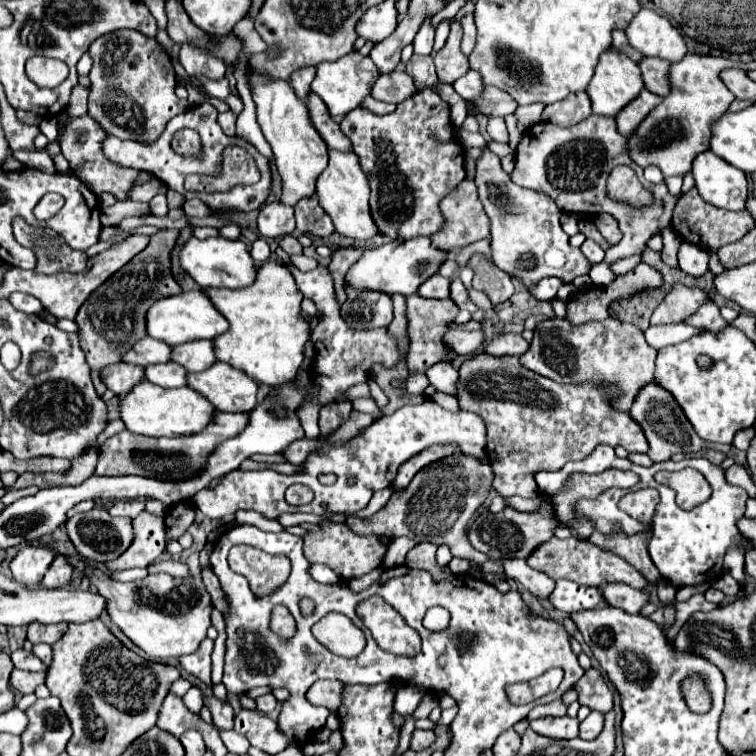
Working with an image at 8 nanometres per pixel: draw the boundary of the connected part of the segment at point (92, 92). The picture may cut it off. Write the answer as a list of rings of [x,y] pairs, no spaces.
[[[121,29],[107,33],[99,39],[95,39],[89,47],[89,55],[93,59],[93,67],[89,73],[91,87],[89,87],[89,115],[103,127],[107,129],[109,135],[115,135],[119,139],[137,139],[137,141],[155,141],[167,121],[173,115],[185,113],[189,109],[187,101],[181,101],[175,95],[175,71],[171,67],[171,59],[165,53],[165,49],[157,43],[157,39],[149,39],[141,35],[139,31],[131,29]]]

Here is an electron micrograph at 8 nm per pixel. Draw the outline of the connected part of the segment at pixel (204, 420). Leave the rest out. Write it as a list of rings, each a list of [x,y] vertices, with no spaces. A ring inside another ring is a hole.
[[[141,381],[135,385],[119,405],[121,419],[127,429],[147,437],[179,437],[179,435],[195,435],[203,427],[207,427],[215,419],[215,407],[201,393],[191,387],[165,389],[151,385],[149,381]]]

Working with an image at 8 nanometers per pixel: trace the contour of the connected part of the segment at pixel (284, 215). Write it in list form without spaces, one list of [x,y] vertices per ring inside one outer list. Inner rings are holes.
[[[279,201],[265,203],[259,209],[257,223],[259,223],[259,233],[267,239],[291,235],[291,233],[295,233],[296,229],[294,208],[283,205]]]

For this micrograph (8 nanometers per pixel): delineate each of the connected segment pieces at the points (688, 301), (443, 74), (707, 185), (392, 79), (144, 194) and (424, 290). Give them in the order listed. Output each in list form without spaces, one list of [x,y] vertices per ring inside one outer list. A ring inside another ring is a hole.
[[[677,283],[671,293],[655,309],[650,326],[673,325],[689,319],[705,301],[709,301],[707,293],[699,287],[685,287]]]
[[[453,21],[451,23],[451,33],[447,37],[447,43],[443,45],[443,49],[439,53],[435,53],[435,67],[437,67],[437,79],[439,83],[449,83],[453,85],[463,73],[469,71],[469,61],[467,57],[461,53],[461,23]]]
[[[703,151],[693,161],[693,177],[699,195],[711,205],[741,211],[747,201],[747,175],[727,165],[711,151]]]
[[[395,69],[379,77],[379,81],[371,89],[371,97],[385,103],[401,103],[415,91],[417,89],[413,85],[413,79],[403,69]]]
[[[152,178],[149,182],[142,186],[134,187],[129,191],[129,198],[138,202],[149,202],[151,193],[155,193],[155,188],[161,188],[162,182],[157,178]]]
[[[435,275],[431,279],[427,279],[421,287],[419,287],[419,295],[421,297],[431,297],[431,299],[445,299],[449,297],[449,285],[451,285],[451,279],[445,279],[441,275]]]

